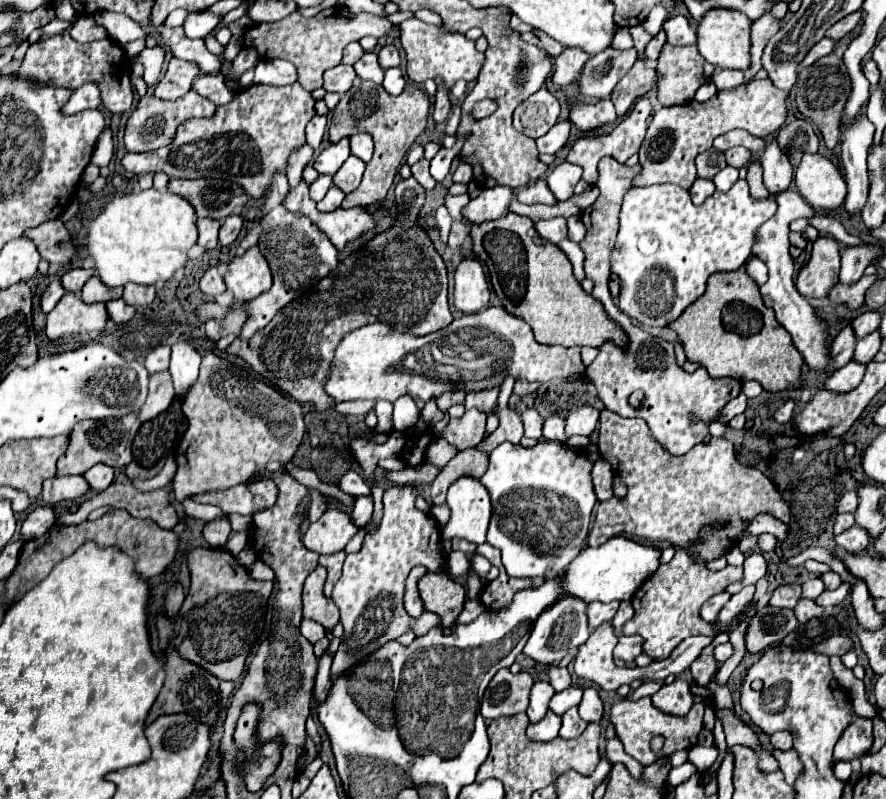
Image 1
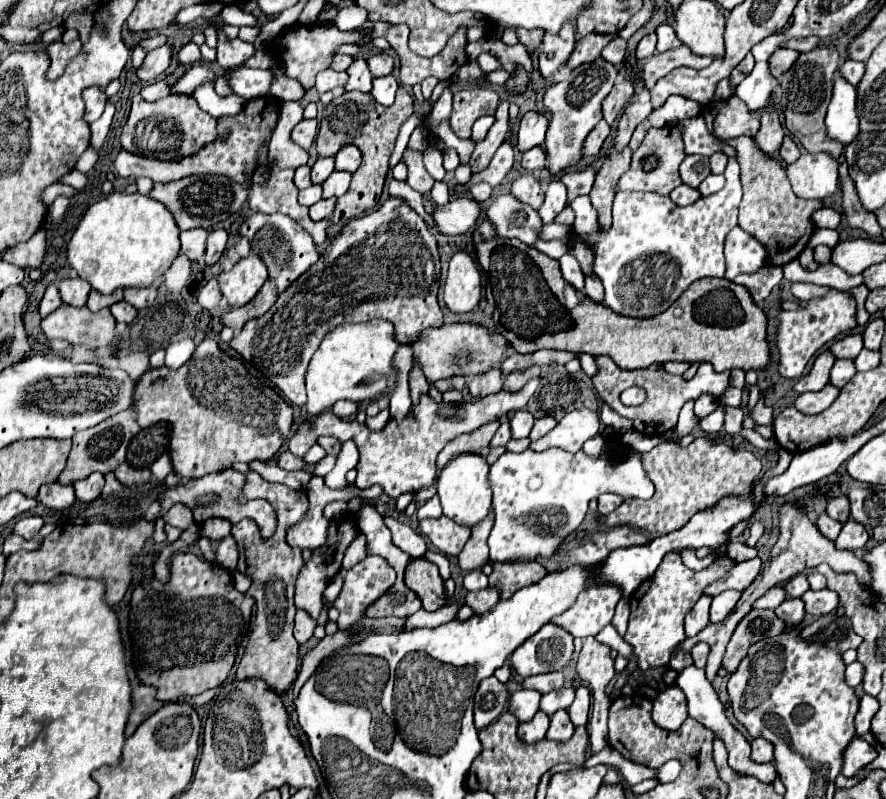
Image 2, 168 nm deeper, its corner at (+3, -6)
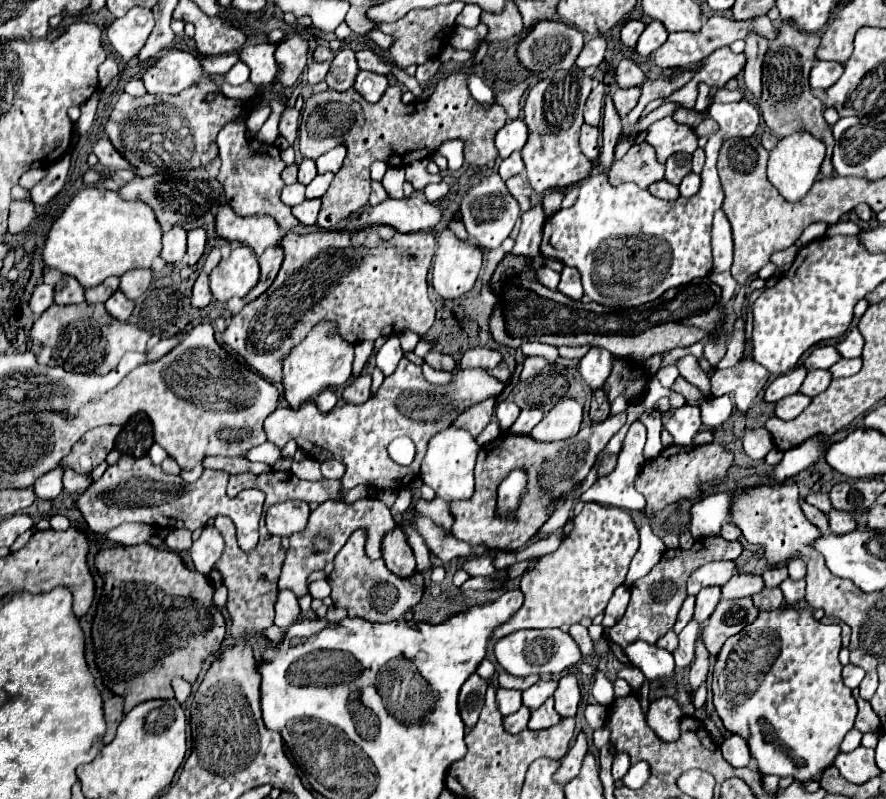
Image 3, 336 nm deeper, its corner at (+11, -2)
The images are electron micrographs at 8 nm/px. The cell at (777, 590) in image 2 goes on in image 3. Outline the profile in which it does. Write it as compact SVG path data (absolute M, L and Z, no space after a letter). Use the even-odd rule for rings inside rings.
M737 574L737 576L733 576L733 580L729 580L729 584L725 584L721 588L721 594L727 600L737 600L737 598L745 598L745 596L755 596L763 588L765 588L765 584L763 584L761 576Z

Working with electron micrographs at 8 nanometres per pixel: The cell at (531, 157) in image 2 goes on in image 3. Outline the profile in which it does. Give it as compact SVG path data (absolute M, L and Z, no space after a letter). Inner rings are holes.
M513 152L509 158L505 158L499 166L499 176L503 180L511 178L511 176L517 176L517 174L523 174L525 170L525 164L523 164L523 158L521 158L521 152Z

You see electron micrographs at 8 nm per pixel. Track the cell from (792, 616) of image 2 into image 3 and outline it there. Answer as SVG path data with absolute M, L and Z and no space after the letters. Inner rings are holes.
M763 588L757 596L753 596L753 604L765 612L781 608L783 602L785 602L785 598L783 598L783 592L779 588Z

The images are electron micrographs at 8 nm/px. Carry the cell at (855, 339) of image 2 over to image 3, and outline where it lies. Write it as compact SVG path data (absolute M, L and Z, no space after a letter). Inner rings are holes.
M825 344L815 348L807 358L805 358L805 368L807 370L815 370L815 368L831 368L837 360L841 360L841 354L837 352L835 346Z

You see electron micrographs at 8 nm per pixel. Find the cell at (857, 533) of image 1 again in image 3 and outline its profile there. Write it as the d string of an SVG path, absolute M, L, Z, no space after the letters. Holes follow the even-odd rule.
M833 510L833 512L829 512L829 526L831 526L833 534L849 534L857 528L857 522L853 520L853 516L849 512Z

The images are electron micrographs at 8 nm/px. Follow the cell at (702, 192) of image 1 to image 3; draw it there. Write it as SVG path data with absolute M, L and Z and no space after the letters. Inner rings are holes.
M661 180L661 182L653 184L653 186L649 186L649 192L653 196L661 198L661 200L677 200L679 198L679 188L673 186L673 184L669 184L667 180Z

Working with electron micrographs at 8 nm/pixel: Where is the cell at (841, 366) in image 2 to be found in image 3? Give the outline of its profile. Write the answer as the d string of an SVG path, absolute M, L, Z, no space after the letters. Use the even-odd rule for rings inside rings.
M811 370L805 378L805 384L801 386L801 392L813 398L813 396L821 394L823 390L827 390L831 380L833 380L833 376L829 370Z

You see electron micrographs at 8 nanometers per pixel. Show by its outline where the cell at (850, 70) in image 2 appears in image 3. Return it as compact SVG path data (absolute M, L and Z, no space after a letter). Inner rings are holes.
M817 62L813 66L811 76L809 76L811 88L813 90L817 90L817 88L829 88L829 86L833 86L841 78L843 72L845 72L845 68L839 62Z

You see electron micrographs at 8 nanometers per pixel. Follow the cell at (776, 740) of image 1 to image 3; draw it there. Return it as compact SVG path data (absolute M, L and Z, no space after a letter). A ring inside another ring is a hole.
M733 734L729 736L723 744L721 744L721 752L723 758L731 764L731 766L747 766L751 762L751 752L749 752L749 744L745 738Z

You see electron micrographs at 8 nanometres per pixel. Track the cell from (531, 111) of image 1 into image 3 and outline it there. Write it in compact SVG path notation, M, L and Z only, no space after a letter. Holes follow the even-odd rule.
M521 118L507 122L495 134L495 146L497 146L501 158L507 158L511 152L521 150L527 144L527 140L529 140L529 128Z

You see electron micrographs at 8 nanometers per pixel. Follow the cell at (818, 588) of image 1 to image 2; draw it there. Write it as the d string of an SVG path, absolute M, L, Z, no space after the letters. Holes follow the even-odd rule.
M797 574L797 576L793 576L791 580L787 580L783 588L785 588L787 596L791 596L791 598L799 598L799 596L803 596L803 592L809 590L809 582L807 582L805 574Z

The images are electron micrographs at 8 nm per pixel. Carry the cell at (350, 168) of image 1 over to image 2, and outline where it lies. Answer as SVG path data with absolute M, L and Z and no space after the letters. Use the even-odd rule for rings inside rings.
M333 172L325 182L323 182L323 198L337 198L341 194L345 194L345 190L349 188L351 182L351 174L349 172Z

